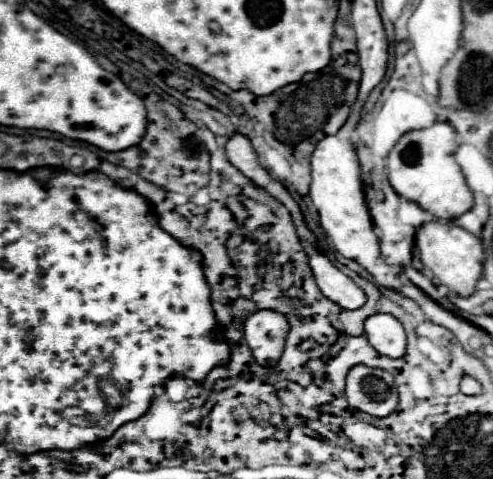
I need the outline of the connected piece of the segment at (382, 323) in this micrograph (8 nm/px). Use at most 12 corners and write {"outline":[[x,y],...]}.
{"outline":[[390,314],[364,322],[368,342],[388,358],[406,350],[404,326]]}

